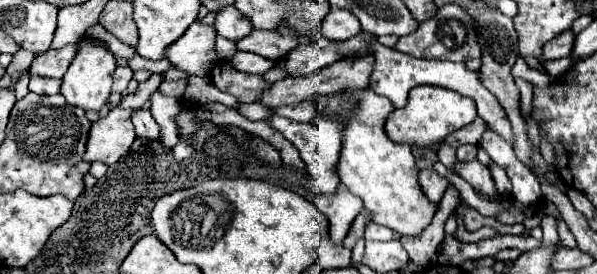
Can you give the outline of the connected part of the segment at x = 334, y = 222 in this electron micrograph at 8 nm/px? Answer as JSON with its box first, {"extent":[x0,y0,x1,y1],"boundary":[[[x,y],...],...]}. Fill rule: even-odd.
{"extent":[313,185,363,243],"boundary":[[[339,185],[335,189],[335,193],[317,193],[317,197],[313,199],[315,205],[319,207],[319,211],[323,211],[329,217],[331,223],[331,237],[336,243],[341,243],[343,237],[347,235],[353,219],[357,217],[357,213],[361,211],[363,203],[359,201],[359,197],[351,195],[345,185]]]}

